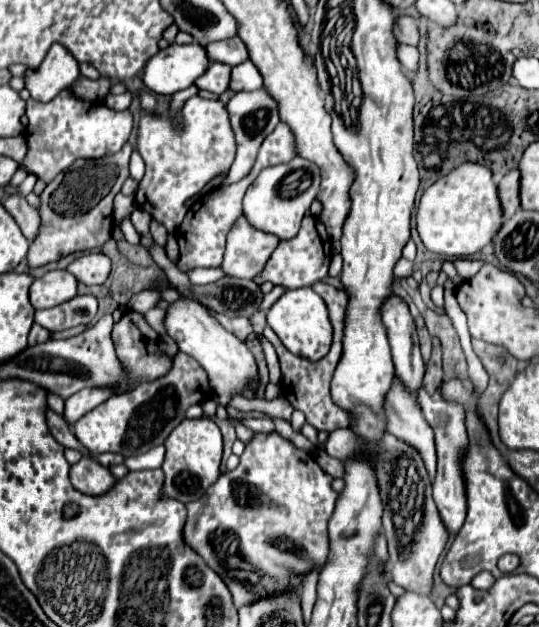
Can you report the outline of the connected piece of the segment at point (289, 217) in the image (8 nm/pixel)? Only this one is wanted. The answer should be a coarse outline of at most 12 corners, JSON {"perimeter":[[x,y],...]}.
{"perimeter":[[306,158],[264,168],[244,196],[248,222],[290,240],[320,188]]}

